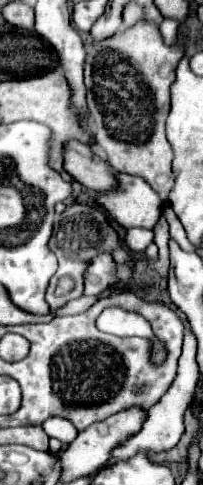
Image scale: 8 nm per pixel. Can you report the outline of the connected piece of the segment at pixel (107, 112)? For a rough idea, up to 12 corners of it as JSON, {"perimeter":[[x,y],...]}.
{"perimeter":[[142,19],[84,65],[98,147],[162,200],[186,47]]}

